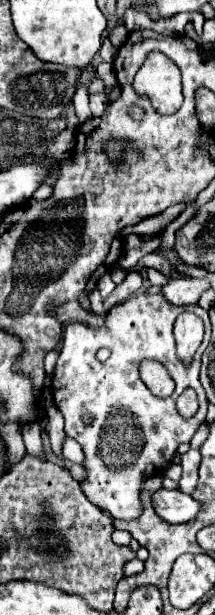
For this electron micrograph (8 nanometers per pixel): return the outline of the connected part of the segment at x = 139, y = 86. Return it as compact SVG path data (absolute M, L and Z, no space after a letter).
M150 53L132 83L136 95L148 97L156 113L172 115L182 105L180 69L162 53Z

